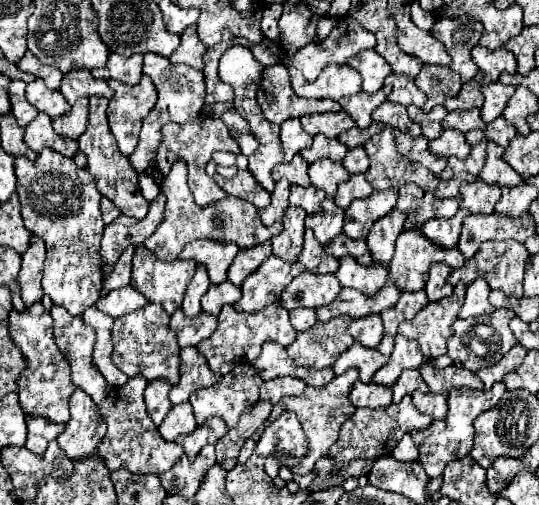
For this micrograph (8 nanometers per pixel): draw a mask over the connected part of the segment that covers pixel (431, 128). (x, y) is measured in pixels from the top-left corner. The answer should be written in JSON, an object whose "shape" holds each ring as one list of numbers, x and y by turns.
{"shape":[[410,105,408,107,408,115,410,115,410,119,412,121,416,121,416,123,420,123,420,127,422,127,422,135,424,137,428,137,428,139,436,139,440,133,442,133,442,119,446,117,446,109,440,105,440,107,434,107,430,113,424,113,422,109,418,109,418,107,414,107,414,105]]}

